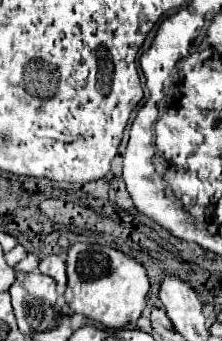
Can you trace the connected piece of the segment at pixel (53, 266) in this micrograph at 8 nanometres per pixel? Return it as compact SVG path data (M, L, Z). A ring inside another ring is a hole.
M47 256L47 258L43 258L41 264L39 264L39 272L51 276L57 282L59 292L65 290L67 276L65 276L65 260L61 256Z

